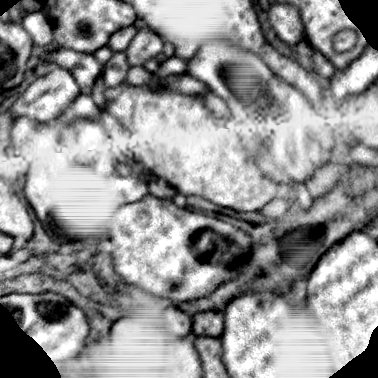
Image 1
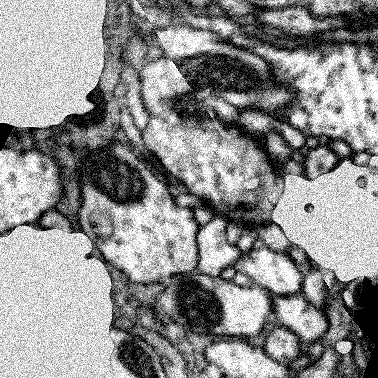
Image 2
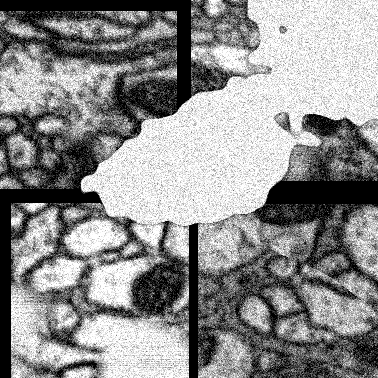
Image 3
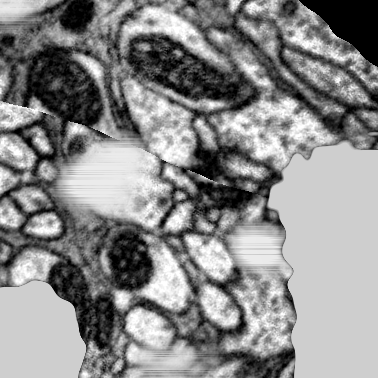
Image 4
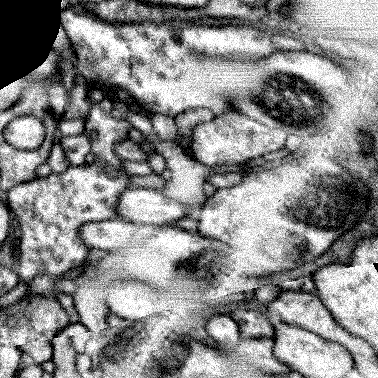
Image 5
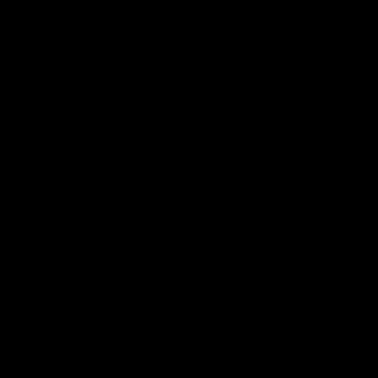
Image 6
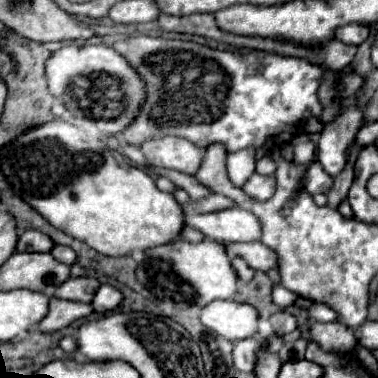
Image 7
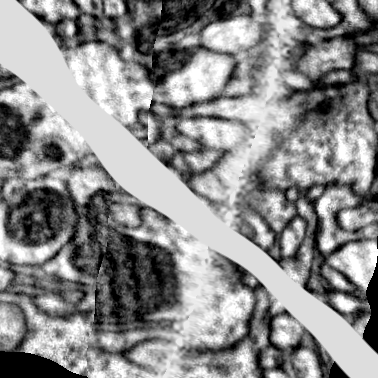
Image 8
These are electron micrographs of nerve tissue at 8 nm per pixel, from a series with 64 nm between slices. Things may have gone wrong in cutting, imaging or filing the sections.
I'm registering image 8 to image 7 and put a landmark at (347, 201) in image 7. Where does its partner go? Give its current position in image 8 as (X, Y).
(319, 197)

